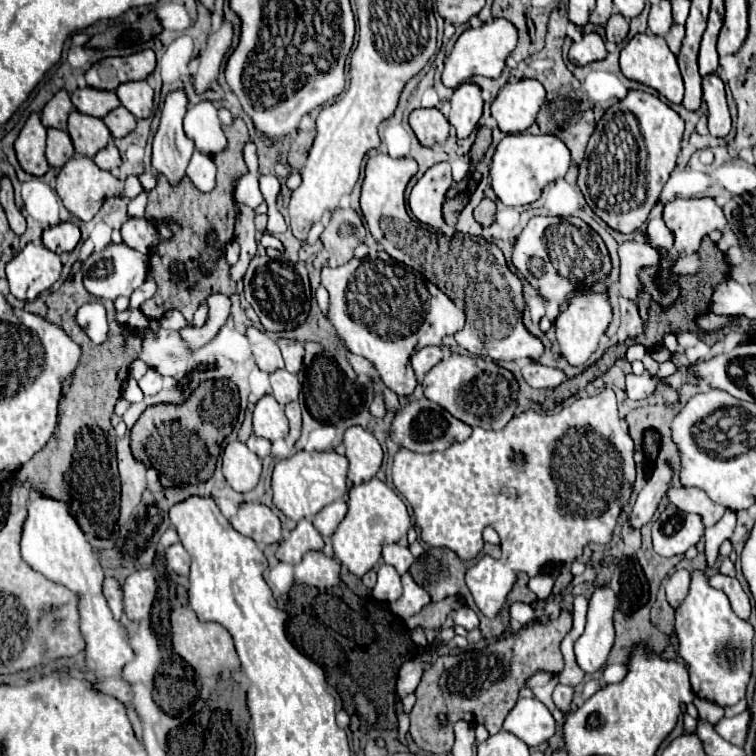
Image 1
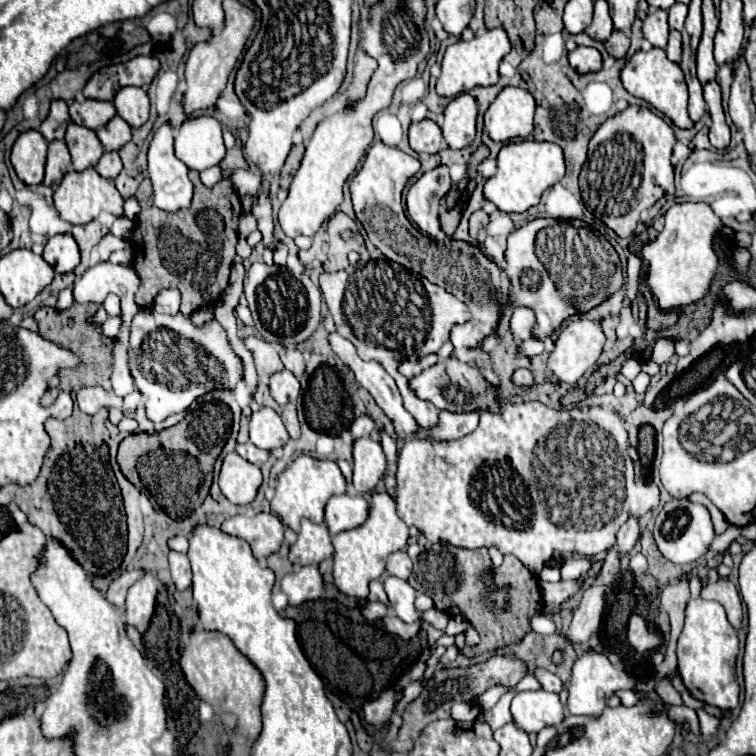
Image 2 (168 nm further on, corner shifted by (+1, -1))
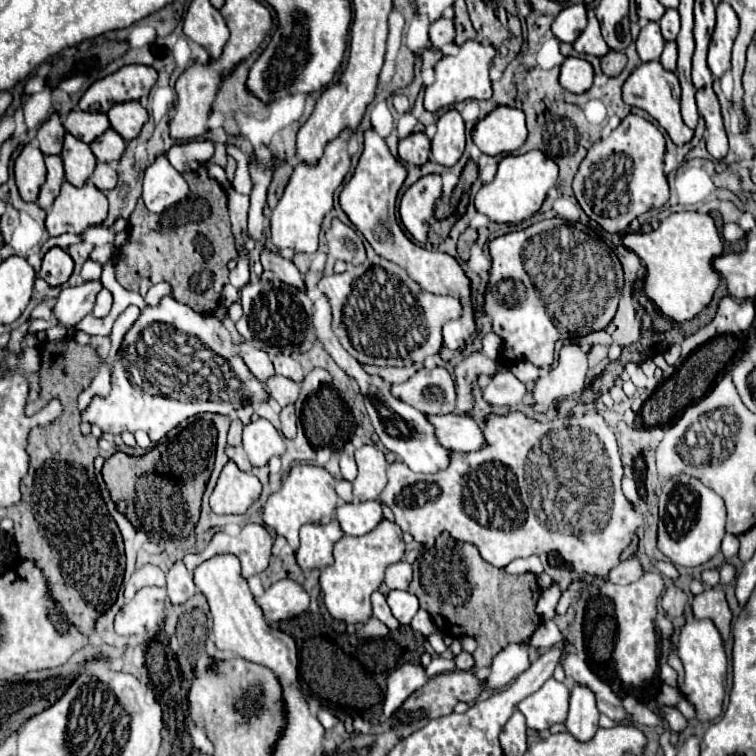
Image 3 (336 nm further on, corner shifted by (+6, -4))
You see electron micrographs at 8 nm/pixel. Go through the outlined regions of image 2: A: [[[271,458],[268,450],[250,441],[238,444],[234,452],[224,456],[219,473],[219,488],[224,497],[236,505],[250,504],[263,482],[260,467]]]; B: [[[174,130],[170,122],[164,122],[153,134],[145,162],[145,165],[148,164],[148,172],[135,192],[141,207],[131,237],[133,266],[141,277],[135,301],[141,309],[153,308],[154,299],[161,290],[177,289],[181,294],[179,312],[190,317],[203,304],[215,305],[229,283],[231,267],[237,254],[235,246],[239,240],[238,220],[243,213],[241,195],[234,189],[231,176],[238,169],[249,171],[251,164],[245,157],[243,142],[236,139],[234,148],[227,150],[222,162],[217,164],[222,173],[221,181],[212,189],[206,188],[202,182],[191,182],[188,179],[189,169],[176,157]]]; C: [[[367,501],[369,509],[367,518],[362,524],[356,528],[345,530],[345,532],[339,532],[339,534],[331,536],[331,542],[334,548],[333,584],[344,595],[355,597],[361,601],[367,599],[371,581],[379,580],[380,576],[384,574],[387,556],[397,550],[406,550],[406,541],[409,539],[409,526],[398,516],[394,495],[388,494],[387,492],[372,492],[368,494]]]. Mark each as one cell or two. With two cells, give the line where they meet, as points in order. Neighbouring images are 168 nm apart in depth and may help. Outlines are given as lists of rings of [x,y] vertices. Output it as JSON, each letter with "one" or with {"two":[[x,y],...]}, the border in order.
{"A":{"two":[[235,451],[247,459],[259,467]]},"B":{"two":[[147,174],[151,181],[153,203],[167,211],[185,208],[190,204],[192,182]]},"C":"one"}

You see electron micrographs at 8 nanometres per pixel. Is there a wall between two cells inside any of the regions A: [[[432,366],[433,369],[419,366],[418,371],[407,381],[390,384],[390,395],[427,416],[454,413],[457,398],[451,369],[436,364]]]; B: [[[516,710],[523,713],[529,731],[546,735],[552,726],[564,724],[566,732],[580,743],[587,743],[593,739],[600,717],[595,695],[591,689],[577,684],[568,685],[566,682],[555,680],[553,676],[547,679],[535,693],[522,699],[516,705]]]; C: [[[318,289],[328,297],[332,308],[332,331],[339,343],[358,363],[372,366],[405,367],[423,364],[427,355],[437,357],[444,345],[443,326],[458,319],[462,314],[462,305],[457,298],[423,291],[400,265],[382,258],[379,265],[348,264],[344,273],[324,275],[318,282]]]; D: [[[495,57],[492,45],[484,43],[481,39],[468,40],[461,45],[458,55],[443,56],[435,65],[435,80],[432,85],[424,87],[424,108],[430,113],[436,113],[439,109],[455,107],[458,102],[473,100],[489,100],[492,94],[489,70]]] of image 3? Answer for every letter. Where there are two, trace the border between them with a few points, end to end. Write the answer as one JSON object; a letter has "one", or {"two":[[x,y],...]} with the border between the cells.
{"A":"one","B":{"two":[[571,685],[567,705],[564,724]]},"C":"one","D":"one"}

